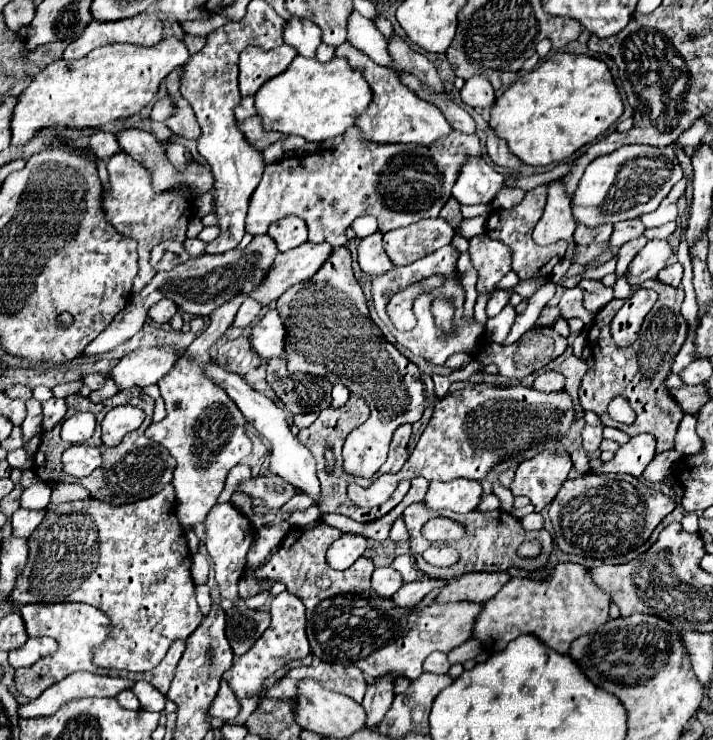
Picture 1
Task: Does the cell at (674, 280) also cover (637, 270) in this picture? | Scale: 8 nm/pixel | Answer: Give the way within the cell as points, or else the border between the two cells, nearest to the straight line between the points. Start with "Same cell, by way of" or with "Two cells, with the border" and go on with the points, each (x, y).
Two cells, with the border (654, 278), (662, 269), (664, 269), (664, 267), (667, 267), (667, 264), (672, 264), (676, 261)

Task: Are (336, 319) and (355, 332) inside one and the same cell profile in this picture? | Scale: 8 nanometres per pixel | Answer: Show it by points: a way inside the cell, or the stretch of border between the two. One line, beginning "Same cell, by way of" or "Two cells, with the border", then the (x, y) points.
Same cell, by way of (345, 324)

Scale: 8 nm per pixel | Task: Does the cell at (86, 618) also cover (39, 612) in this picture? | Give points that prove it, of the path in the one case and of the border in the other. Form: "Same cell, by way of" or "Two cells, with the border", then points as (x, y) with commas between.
Same cell, by way of (62, 620)

